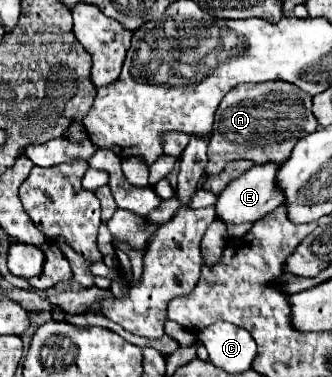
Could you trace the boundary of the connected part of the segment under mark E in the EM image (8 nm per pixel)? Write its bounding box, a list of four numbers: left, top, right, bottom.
[215,162,285,224]

